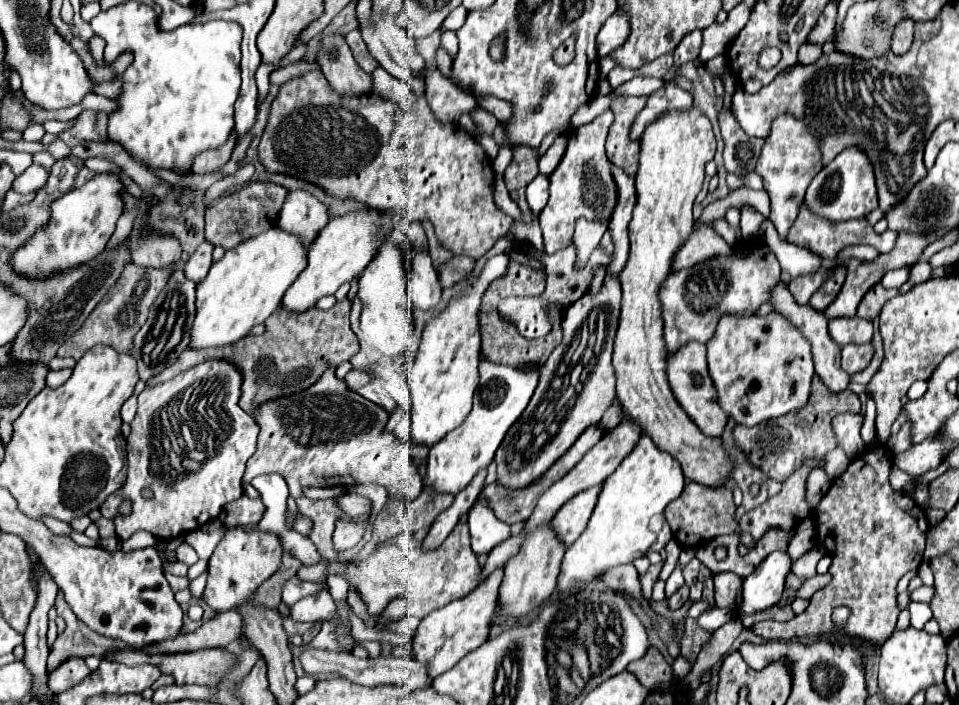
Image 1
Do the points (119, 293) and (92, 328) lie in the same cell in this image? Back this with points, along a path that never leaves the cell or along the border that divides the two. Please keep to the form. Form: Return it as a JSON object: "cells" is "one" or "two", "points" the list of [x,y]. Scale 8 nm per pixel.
{"cells":"one","points":[[109,312]]}

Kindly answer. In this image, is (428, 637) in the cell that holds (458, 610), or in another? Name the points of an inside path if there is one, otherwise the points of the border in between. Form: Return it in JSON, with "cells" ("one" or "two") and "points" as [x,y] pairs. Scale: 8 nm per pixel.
{"cells":"one","points":[[436,627]]}

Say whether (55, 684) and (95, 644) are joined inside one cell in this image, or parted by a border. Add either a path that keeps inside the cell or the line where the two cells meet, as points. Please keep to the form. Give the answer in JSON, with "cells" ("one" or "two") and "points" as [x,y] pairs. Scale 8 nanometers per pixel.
{"cells":"two","points":[[48,668],[59,666],[59,663],[62,663],[63,659],[71,658],[71,655],[78,655],[80,658],[84,659]]}

